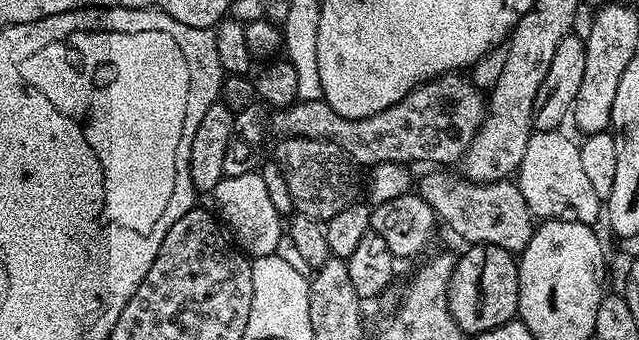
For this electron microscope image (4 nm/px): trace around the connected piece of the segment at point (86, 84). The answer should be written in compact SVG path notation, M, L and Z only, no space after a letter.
M75 25L74 31L67 31L66 35L55 40L48 40L41 48L36 48L29 56L23 57L16 64L16 72L19 72L21 80L29 90L33 90L37 96L49 102L53 108L57 108L77 130L87 130L87 136L91 144L95 146L95 158L101 158L105 162L107 172L107 188L109 188L109 210L111 214L121 220L123 224L129 224L135 230L147 230L157 228L164 220L171 219L171 207L173 206L173 190L177 190L177 158L179 147L183 144L183 128L187 128L187 96L194 91L192 87L192 68L187 61L186 53L182 45L171 32L164 32L162 29L148 29L146 31L125 31L118 32L116 28L94 27L91 25Z

